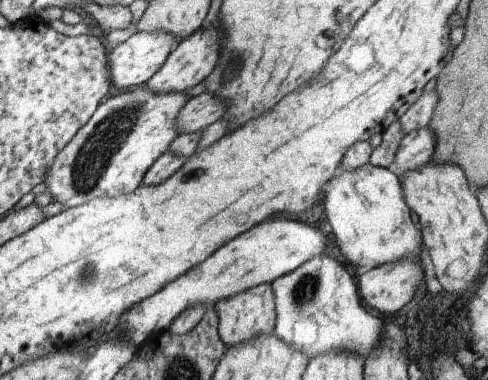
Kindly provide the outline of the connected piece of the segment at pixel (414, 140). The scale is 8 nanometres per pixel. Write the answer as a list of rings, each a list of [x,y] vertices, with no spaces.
[[[432,127],[420,128],[404,136],[394,156],[394,163],[397,165],[396,176],[400,181],[404,180],[406,172],[414,172],[432,160],[436,149],[436,138]]]

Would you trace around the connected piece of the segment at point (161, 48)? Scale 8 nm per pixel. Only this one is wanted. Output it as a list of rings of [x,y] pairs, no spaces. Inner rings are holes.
[[[158,30],[158,32],[150,33],[138,31],[137,34],[130,36],[122,44],[112,48],[110,54],[107,54],[107,58],[108,74],[113,91],[127,91],[132,86],[138,87],[147,84],[148,80],[164,65],[170,52],[177,46],[178,41],[176,38],[172,38],[170,34]]]

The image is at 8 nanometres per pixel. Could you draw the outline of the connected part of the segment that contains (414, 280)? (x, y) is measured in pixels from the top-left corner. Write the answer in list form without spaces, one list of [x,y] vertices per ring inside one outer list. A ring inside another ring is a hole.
[[[400,260],[396,264],[384,264],[378,268],[372,268],[361,271],[356,275],[359,296],[364,306],[385,318],[389,315],[395,315],[397,312],[409,304],[414,296],[417,287],[421,284],[426,270],[425,265],[415,260]]]

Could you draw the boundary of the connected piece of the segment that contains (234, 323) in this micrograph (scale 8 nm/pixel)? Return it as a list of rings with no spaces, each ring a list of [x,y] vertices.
[[[260,284],[243,294],[220,300],[214,309],[218,314],[220,339],[227,347],[242,344],[244,341],[250,342],[252,338],[256,338],[260,334],[274,334],[276,310],[271,284]]]

